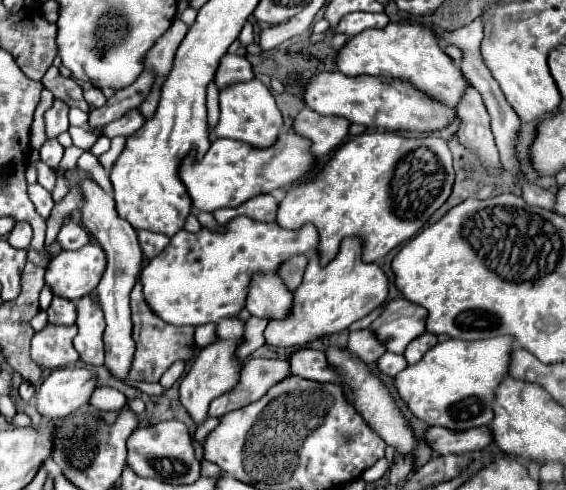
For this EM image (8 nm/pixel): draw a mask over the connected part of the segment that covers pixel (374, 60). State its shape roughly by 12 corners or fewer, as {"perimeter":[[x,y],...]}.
{"perimeter":[[422,24],[364,30],[346,76],[408,82],[456,110],[468,80]]}

